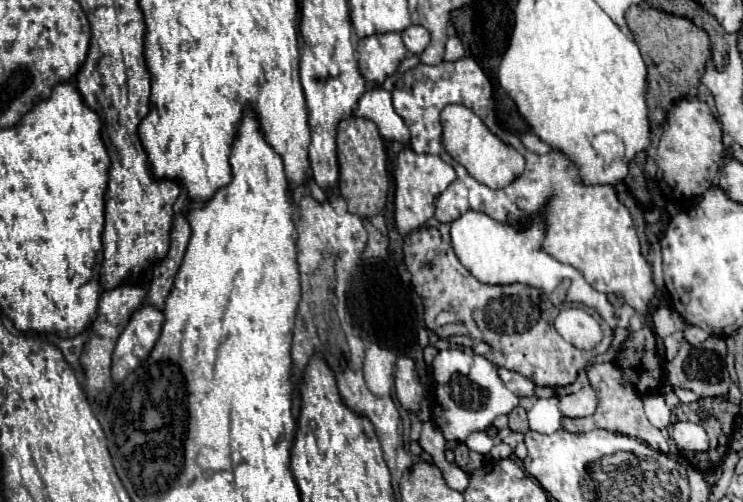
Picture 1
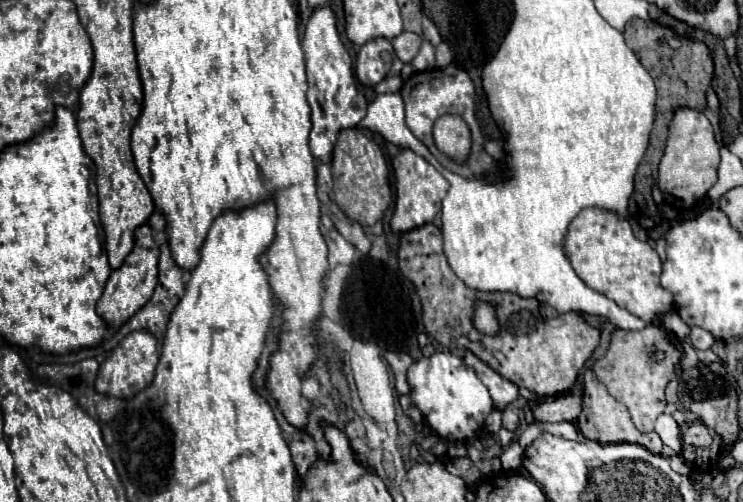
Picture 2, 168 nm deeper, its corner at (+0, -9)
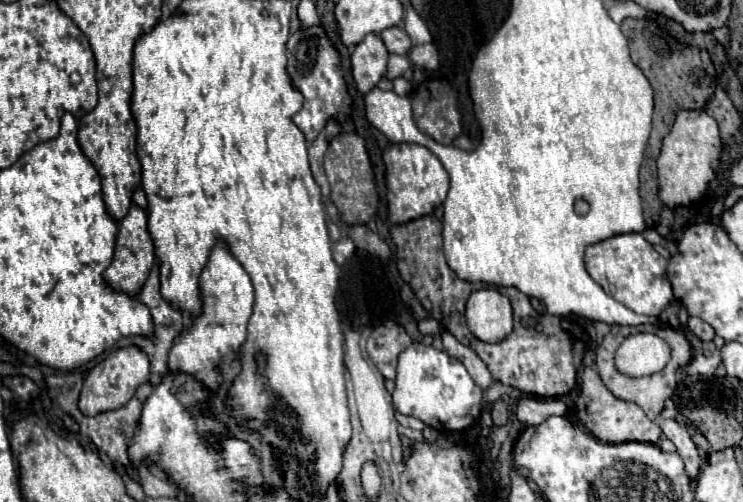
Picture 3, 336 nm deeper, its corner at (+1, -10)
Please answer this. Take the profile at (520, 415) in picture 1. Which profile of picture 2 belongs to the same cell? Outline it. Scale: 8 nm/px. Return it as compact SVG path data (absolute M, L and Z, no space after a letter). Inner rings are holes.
M508 405L504 411L502 411L502 423L508 431L516 431L518 425L520 425L520 417L518 417L518 411L514 405Z

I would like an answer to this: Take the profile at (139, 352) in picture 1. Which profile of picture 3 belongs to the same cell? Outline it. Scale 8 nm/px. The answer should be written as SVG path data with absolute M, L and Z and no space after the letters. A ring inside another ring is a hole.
M135 346L115 350L87 374L79 396L79 410L85 416L97 416L99 412L121 408L133 398L137 386L149 382L149 378L151 378L151 372L149 372L149 360L145 352L141 352Z

